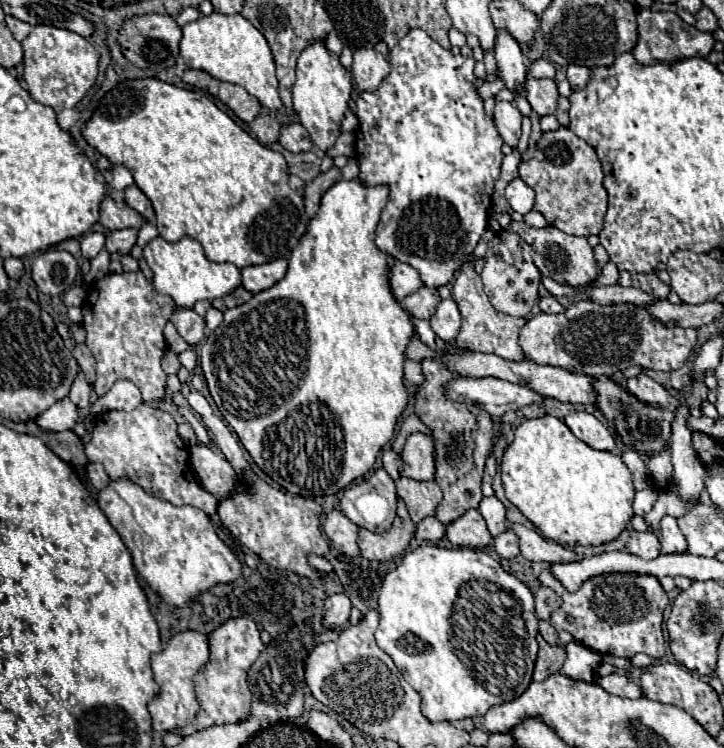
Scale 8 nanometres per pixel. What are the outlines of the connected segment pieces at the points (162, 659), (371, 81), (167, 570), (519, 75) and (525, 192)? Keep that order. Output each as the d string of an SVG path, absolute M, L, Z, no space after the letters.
M192 630L172 636L166 642L164 650L152 656L154 680L160 686L160 692L148 704L148 710L152 716L152 728L156 732L170 732L176 726L184 726L194 720L198 712L198 702L196 702L192 678L200 668L204 668L206 662L208 662L208 636Z
M360 48L354 52L354 62L350 70L360 90L374 92L380 86L380 82L384 80L384 76L388 76L390 64L374 48Z
M122 478L98 492L98 504L116 532L128 546L138 574L168 604L182 606L194 594L216 584L230 584L242 576L236 552L220 540L208 514L194 506L172 506L166 500L146 494L138 484Z
M498 32L494 54L506 88L520 88L526 80L526 58L520 44L514 40L514 36L510 36L510 32Z
M514 178L506 186L506 200L514 212L526 214L534 206L534 190L522 178Z

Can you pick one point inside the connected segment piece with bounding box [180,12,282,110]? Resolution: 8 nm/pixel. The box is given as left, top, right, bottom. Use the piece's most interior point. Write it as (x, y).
(229, 48)

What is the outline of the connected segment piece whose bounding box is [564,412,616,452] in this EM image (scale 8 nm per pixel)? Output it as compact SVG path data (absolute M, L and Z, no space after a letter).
M570 412L564 418L566 426L572 430L572 434L576 438L580 438L582 442L586 442L588 446L596 448L596 450L608 450L614 452L616 444L612 434L604 428L604 424L590 412Z

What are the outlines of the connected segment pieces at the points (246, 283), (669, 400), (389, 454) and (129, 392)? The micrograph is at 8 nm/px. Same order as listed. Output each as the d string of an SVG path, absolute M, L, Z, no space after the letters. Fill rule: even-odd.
M284 258L272 260L268 264L260 264L260 266L248 266L242 270L242 286L250 294L258 294L262 290L268 290L278 280L284 278L286 266L288 266L288 260L284 260Z
M640 374L638 378L630 378L626 390L628 390L634 398L642 400L644 404L666 404L666 406L668 406L668 404L670 404L670 406L682 404L682 398L672 398L660 384L656 384L656 382L654 382L650 376L646 376L646 374Z
M386 446L384 452L382 452L382 466L384 466L384 470L386 470L394 480L400 478L400 472L402 472L402 458L400 458L400 454L394 452L390 446Z
M118 380L108 394L104 394L102 398L98 398L92 408L90 414L100 414L106 410L134 410L138 404L142 402L142 394L140 390L130 384L128 380Z

